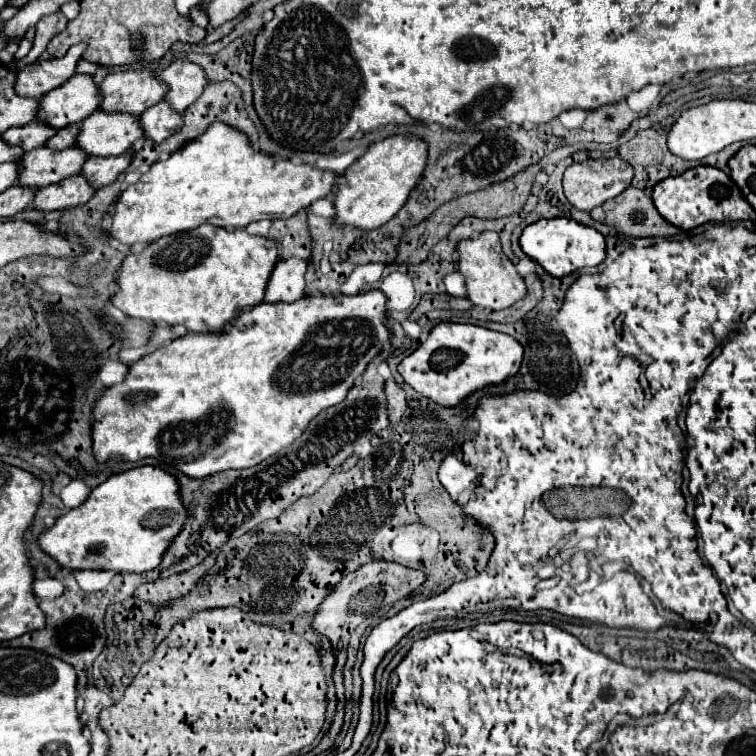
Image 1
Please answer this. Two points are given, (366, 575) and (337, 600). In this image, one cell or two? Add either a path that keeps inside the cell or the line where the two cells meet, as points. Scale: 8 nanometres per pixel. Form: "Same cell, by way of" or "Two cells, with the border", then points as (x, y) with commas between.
Same cell, by way of (354, 587)

